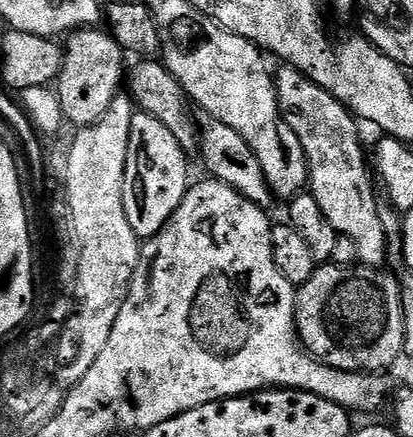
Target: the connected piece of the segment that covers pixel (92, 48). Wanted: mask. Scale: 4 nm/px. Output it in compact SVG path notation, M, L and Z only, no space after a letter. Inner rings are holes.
M84 29L76 30L68 36L63 47L64 59L62 61L61 73L55 82L55 92L61 101L62 113L69 123L74 123L74 128L80 129L90 127L93 123L99 122L103 113L111 109L111 105L119 97L120 89L123 87L123 80L127 75L127 66L125 67L126 56L113 36L105 29Z

